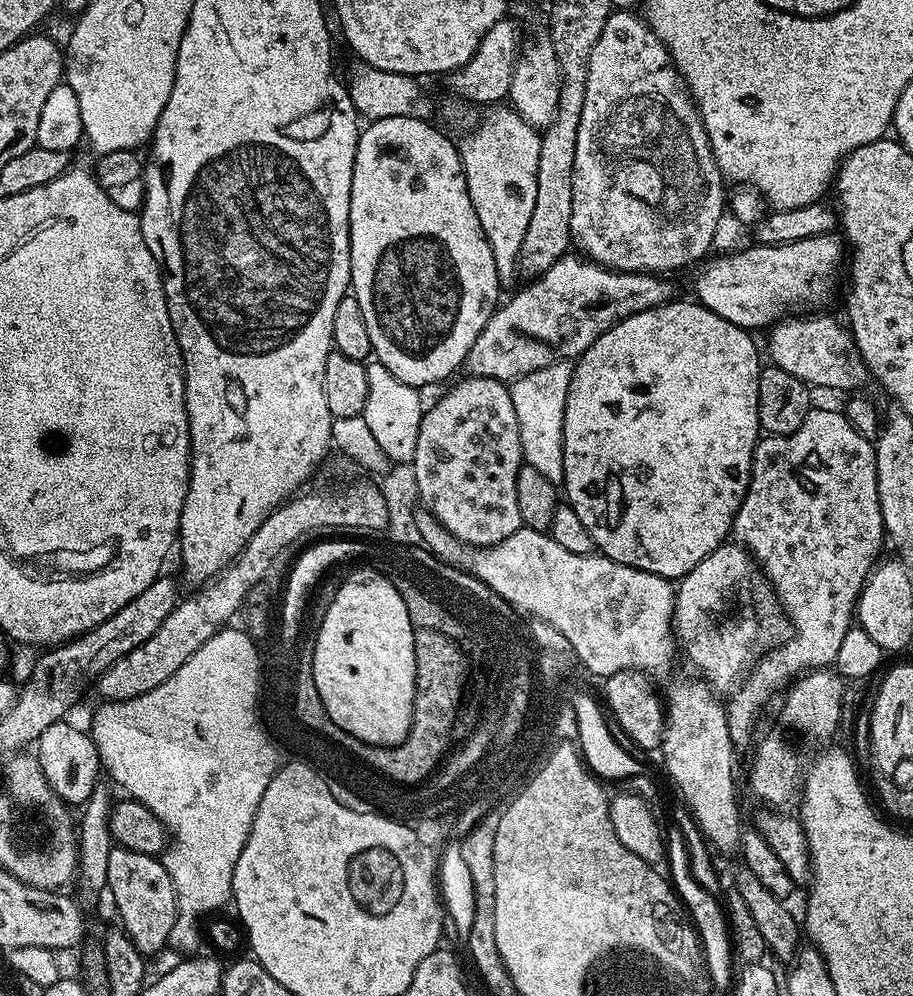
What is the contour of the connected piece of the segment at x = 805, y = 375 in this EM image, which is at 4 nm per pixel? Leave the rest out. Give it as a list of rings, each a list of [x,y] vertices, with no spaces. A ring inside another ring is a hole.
[[[796,314],[789,315],[787,318],[781,319],[772,325],[768,336],[768,352],[766,348],[766,356],[768,356],[773,365],[782,370],[786,370],[790,374],[794,374],[794,378],[804,381],[809,386],[820,388],[852,388],[848,390],[860,390],[864,383],[870,380],[870,373],[866,362],[862,358],[862,354],[858,350],[858,346],[854,342],[851,331],[843,323],[839,324],[832,316],[824,316],[828,314],[808,314],[812,316],[796,317]]]

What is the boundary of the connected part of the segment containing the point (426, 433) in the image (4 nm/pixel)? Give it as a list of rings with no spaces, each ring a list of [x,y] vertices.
[[[465,377],[423,413],[412,461],[419,503],[461,544],[473,549],[501,544],[520,527],[518,470],[523,464],[517,408],[511,389],[501,380]]]

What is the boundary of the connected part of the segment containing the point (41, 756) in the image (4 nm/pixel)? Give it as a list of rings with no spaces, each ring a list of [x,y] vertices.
[[[64,718],[43,730],[39,740],[34,744],[34,755],[40,762],[46,782],[60,795],[65,804],[83,806],[92,791],[98,787],[99,780],[96,779],[100,774],[102,776],[102,765],[96,743],[89,733],[68,726]]]

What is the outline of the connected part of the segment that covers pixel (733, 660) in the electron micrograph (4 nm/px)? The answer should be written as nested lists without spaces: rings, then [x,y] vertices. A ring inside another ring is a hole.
[[[735,542],[719,544],[710,555],[702,558],[702,562],[698,562],[698,566],[694,566],[694,570],[690,570],[690,574],[679,581],[672,623],[683,655],[684,652],[688,655],[689,662],[701,672],[697,673],[720,694],[735,689],[756,663],[758,654],[783,644],[790,632],[788,617],[784,615],[775,591],[761,572],[760,565]]]

